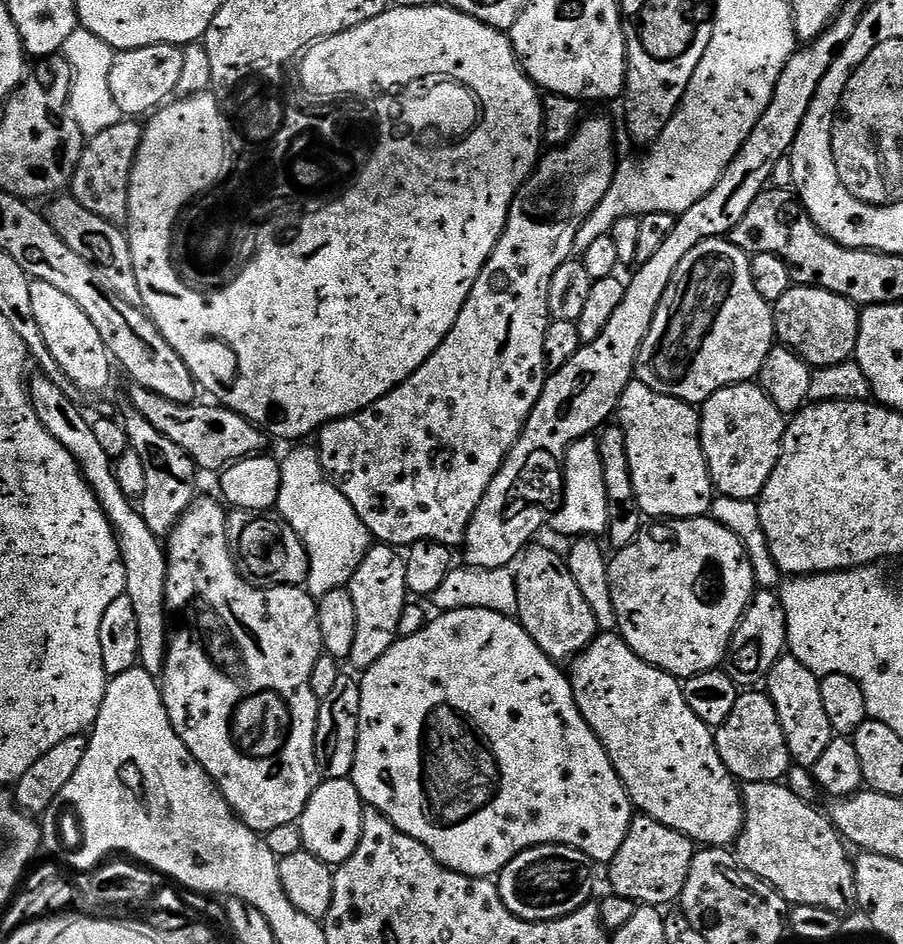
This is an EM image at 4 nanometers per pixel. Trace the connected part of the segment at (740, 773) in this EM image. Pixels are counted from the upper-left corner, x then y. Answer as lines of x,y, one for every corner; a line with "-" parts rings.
741,691
734,710
730,712
730,718
726,718
721,728
715,729
714,735
718,754
728,767
728,773
735,776
737,781
775,784
785,779
788,767
793,767
794,761
778,720
778,710
767,691

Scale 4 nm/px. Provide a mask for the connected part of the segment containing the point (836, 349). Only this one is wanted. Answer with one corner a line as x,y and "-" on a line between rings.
794,286
786,294
782,294
780,300
775,301
772,317
776,327
776,340
783,347
797,352
813,369
834,366
844,360
853,359
860,333
860,312
857,305
850,303
846,298
828,292
825,288

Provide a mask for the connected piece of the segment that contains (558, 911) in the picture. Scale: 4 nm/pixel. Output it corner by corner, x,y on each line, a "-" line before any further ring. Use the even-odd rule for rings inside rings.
539,844
518,854
499,872
498,887
510,914
523,920
546,922
574,914
593,899
595,870
590,857
570,846

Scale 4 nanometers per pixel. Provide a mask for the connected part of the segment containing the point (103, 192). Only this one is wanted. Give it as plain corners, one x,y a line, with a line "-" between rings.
122,118
110,130
91,137
84,145
84,153
72,175
70,195
86,210
106,218
112,224
121,226
128,223
128,191
130,174
142,142
143,127
135,119

